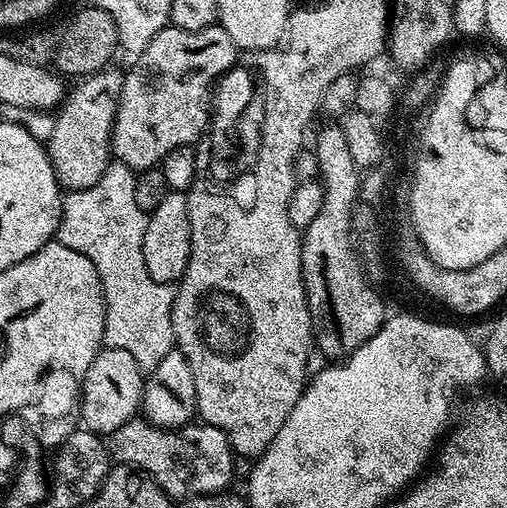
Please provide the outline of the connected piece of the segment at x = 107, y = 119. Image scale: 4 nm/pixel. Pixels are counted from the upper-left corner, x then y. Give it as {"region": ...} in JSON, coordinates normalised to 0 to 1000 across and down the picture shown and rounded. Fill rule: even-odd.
{"region":[[[205,136],[158,154],[148,173],[138,173],[132,197],[114,213],[116,228],[99,244],[101,268],[89,274],[93,305],[108,335],[118,370],[158,376],[191,356],[215,335],[221,319],[219,248],[231,222],[235,185],[243,173],[245,142]]]}

